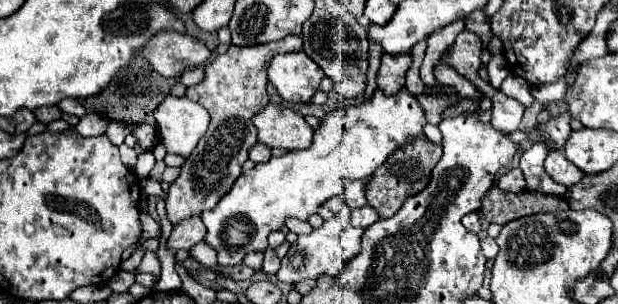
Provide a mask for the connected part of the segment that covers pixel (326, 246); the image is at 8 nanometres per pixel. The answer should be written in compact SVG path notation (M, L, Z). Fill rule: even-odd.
M342 206L332 220L326 220L320 228L312 230L308 236L298 236L296 244L290 246L288 256L282 258L282 268L278 270L276 278L284 284L298 284L306 278L320 278L320 276L336 276L346 260L352 260L360 252L360 236L364 230L352 228L350 224L350 208Z

